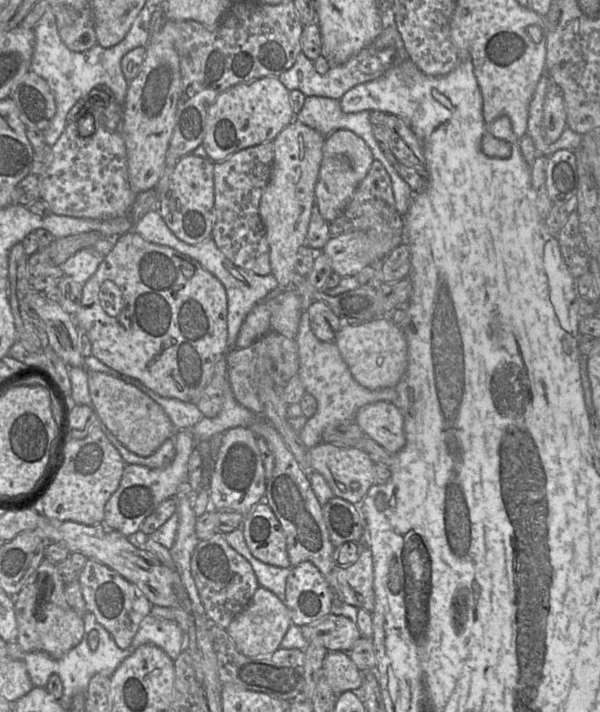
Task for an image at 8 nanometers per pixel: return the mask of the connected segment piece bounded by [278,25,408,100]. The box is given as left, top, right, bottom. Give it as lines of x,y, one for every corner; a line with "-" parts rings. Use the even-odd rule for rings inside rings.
396,25
383,27
380,35
369,45
360,50
357,54
339,66
332,66
329,71
320,75
314,68
314,62
305,54
297,55
294,65
283,72
278,79
289,90
299,90
306,97
320,96
340,100
350,89
359,84
373,81
384,75
396,62
408,58
404,45

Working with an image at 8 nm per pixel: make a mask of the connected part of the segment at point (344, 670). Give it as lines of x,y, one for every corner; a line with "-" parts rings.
329,652
324,660
323,676
336,696
345,691
357,690
363,684
363,673
347,652

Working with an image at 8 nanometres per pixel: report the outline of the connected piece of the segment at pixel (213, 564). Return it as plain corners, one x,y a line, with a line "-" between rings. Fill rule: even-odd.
221,532
199,541
191,558
191,574
206,617
224,629
245,609
260,586
251,564
228,544

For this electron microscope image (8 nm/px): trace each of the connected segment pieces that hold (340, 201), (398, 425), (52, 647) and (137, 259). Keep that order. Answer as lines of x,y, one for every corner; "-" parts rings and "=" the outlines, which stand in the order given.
341,129
326,137
315,186
315,202
326,222
333,222
346,209
356,188
367,175
373,161
371,149
354,132
=
378,401
361,407
354,421
391,455
398,454
406,445
404,416
391,402
=
44,558
14,597
14,603
18,626
17,642
22,650
25,653
43,652
54,659
60,659
81,642
84,621
82,615
67,602
65,584
56,564
=
135,231
117,237
113,249
104,256
96,272
84,283
80,306
73,317
78,328
89,337
92,355
103,364
120,374
137,379
162,397
175,398
183,402
196,404
196,400
211,380
216,363
225,357
228,351
227,294
220,280
190,256
171,247
149,242

